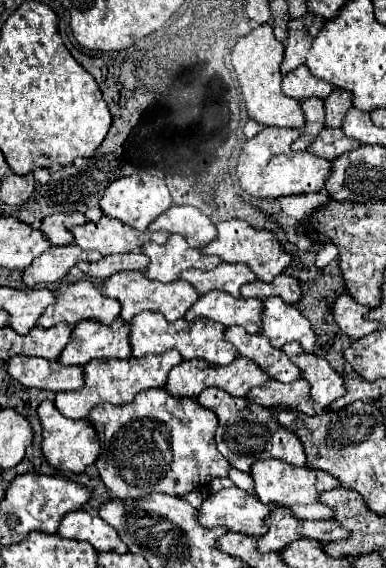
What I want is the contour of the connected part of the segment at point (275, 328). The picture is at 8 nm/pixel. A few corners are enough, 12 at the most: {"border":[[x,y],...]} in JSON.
{"border":[[276,296],[262,300],[262,330],[274,348],[296,340],[314,350],[310,322]]}

